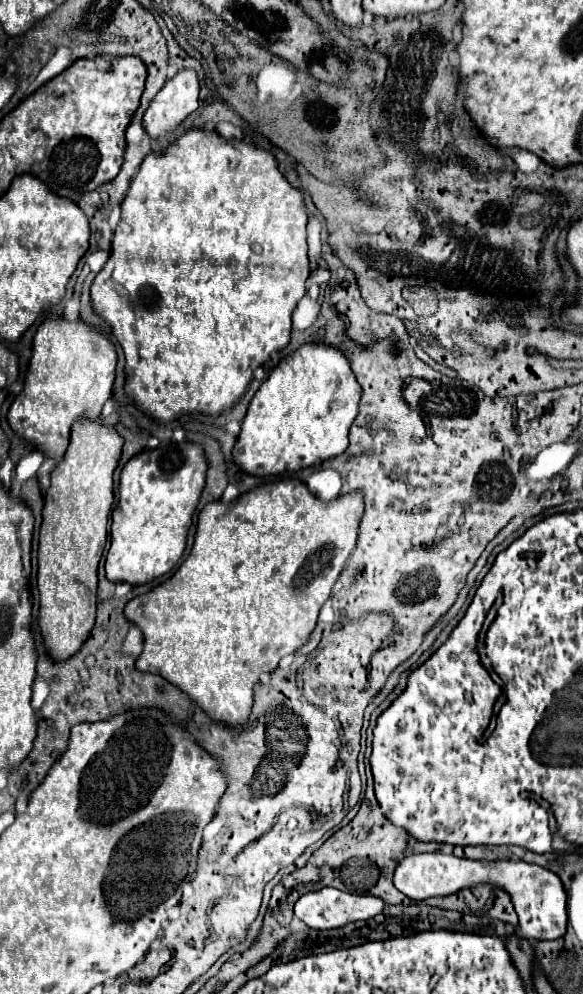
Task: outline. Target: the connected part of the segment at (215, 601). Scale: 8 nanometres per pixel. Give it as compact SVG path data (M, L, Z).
M282 479L282 481L274 481L274 483L266 483L260 485L244 495L240 495L236 501L232 503L222 503L222 501L214 501L208 503L200 513L198 513L198 525L196 525L196 537L194 537L194 545L190 555L186 557L186 561L178 567L178 571L164 581L162 585L154 587L150 593L134 597L132 601L128 601L128 605L124 607L124 617L134 623L142 635L144 635L144 649L140 653L140 657L136 659L136 669L138 671L148 671L154 675L164 677L168 683L172 683L174 687L178 687L180 691L184 691L190 699L196 701L196 705L200 709L204 709L204 713L224 725L236 727L236 725L244 725L250 717L250 709L252 709L252 689L258 683L260 673L270 673L278 667L278 661L290 653L294 653L296 649L300 649L308 635L314 631L316 627L316 619L320 613L320 607L326 603L326 599L330 597L332 585L336 583L346 559L350 557L352 549L356 547L356 535L358 535L358 521L362 517L362 493L350 493L344 497L338 497L334 501L318 501L308 487L298 481L298 479Z

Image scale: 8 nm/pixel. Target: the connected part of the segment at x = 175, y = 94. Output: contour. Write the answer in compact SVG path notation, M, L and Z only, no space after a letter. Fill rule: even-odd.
M184 69L160 89L146 109L142 123L152 139L172 133L192 111L198 109L200 83L192 69Z

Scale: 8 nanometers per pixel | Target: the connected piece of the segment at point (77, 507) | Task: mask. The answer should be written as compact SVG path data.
M80 419L72 427L70 445L64 459L52 471L52 483L48 487L48 499L44 499L42 511L42 527L40 527L40 547L38 547L38 593L40 593L40 609L38 609L38 627L44 639L44 647L54 661L70 659L88 639L94 617L96 617L96 569L102 557L106 539L108 539L108 519L114 503L114 479L112 473L118 465L122 451L122 437L114 427L100 425L98 419Z

